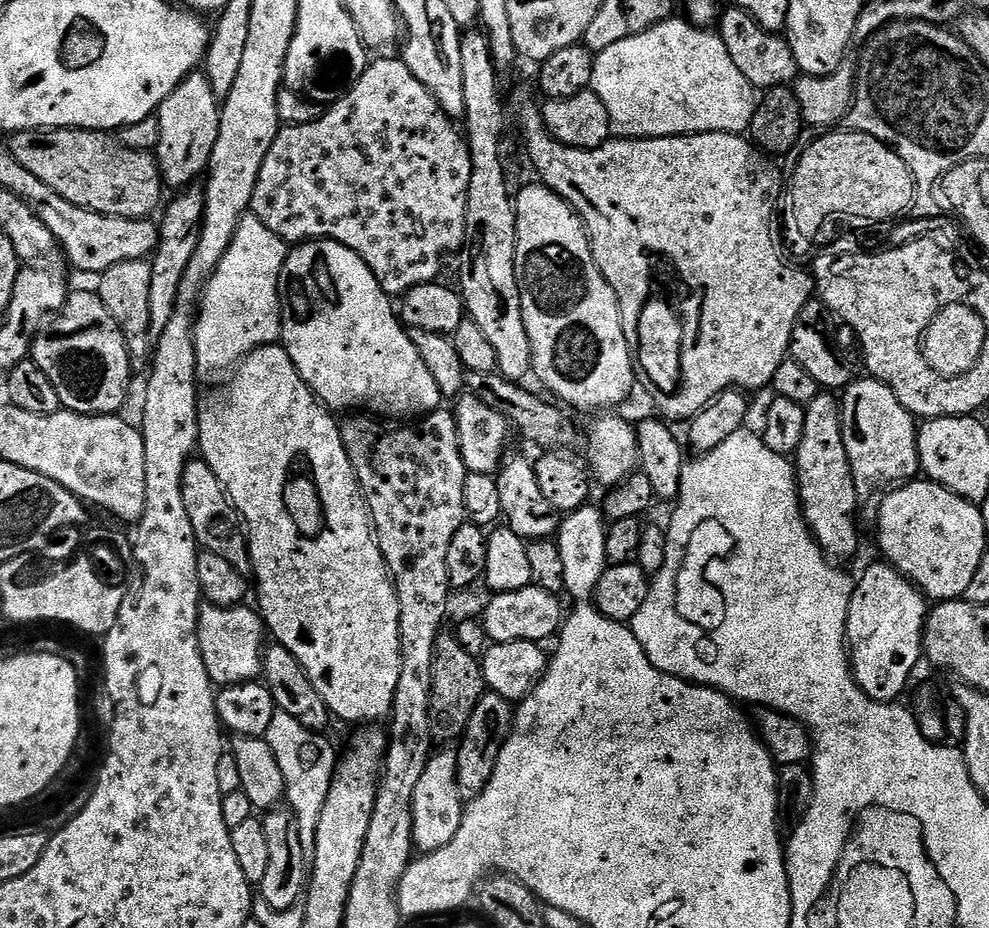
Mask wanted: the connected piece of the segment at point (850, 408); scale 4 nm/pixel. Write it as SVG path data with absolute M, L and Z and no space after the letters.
M871 378L853 380L842 392L840 421L842 422L842 442L846 442L846 458L850 458L850 470L856 483L857 493L861 497L870 495L875 488L887 489L889 486L899 486L917 479L920 472L916 437L918 420L906 410L906 406L902 406L902 402L898 402L894 390L890 390L888 384Z

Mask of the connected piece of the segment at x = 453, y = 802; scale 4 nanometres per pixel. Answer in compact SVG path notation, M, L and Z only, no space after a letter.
M444 746L433 751L426 762L426 770L414 786L412 795L412 847L417 853L427 854L442 850L442 846L450 846L454 834L458 834L458 826L462 826L462 814L465 801L458 790L458 758L451 747Z

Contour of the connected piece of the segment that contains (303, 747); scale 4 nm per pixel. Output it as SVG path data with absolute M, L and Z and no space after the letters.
M279 710L270 721L270 730L266 730L264 735L270 750L274 750L274 758L278 758L278 767L282 769L287 807L295 814L297 824L308 834L315 833L318 818L322 818L322 806L326 806L326 794L330 794L330 782L338 763L338 752L332 749L326 737L310 731L298 722L298 718L290 718L290 714Z

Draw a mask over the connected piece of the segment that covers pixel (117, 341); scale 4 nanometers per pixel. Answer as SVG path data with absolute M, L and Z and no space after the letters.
M73 291L54 323L56 336L37 335L30 359L58 390L61 409L87 416L117 415L128 396L128 379L133 379L134 373L124 336L100 295Z

